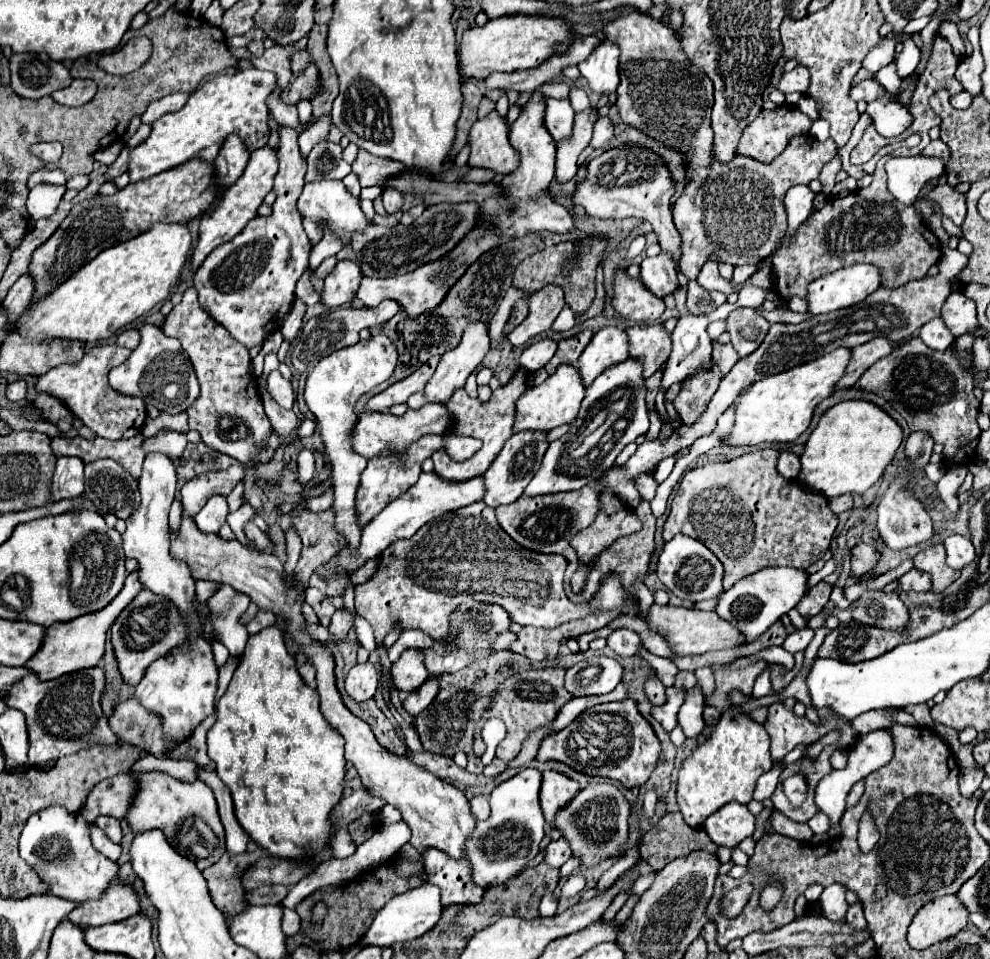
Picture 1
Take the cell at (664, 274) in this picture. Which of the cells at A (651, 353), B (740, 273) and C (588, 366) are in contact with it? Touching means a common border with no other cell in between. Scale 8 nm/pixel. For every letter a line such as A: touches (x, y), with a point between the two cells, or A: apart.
A: apart
B: apart
C: apart

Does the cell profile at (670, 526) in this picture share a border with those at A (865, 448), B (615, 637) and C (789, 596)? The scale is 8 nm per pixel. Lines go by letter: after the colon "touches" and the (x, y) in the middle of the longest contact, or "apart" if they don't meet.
A: touches (811, 489)
B: apart
C: touches (764, 568)

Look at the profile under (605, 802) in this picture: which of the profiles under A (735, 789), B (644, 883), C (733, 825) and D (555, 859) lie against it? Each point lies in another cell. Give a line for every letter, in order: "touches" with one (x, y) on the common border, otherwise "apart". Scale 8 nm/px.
A: apart
B: apart
C: apart
D: touches (568, 845)

